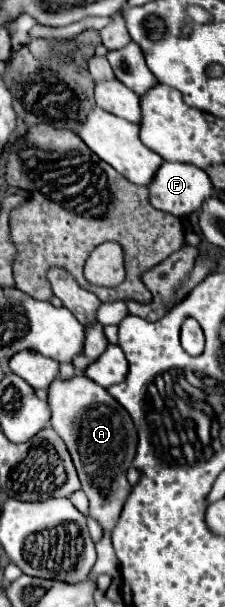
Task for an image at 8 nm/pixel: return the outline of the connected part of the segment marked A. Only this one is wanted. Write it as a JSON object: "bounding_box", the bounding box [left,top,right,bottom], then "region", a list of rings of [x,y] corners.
{"bounding_box":[48,375,136,533],"region":[[[76,375],[70,381],[54,379],[48,387],[48,405],[52,409],[52,427],[64,439],[76,465],[82,491],[90,501],[88,515],[100,523],[104,533],[112,533],[116,521],[120,519],[124,501],[132,491],[126,471],[132,467],[136,457],[136,425],[130,413],[126,413],[108,389],[82,375]]]}

